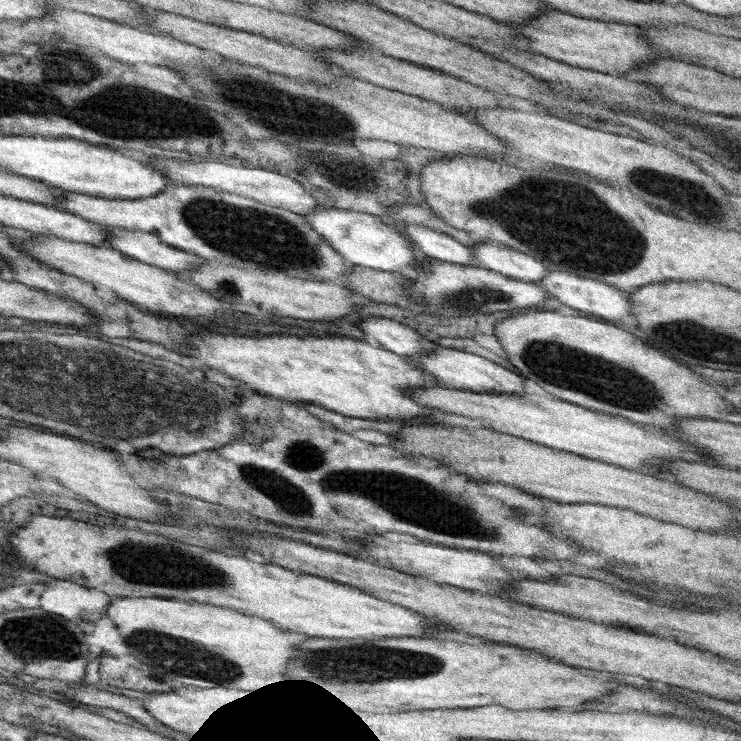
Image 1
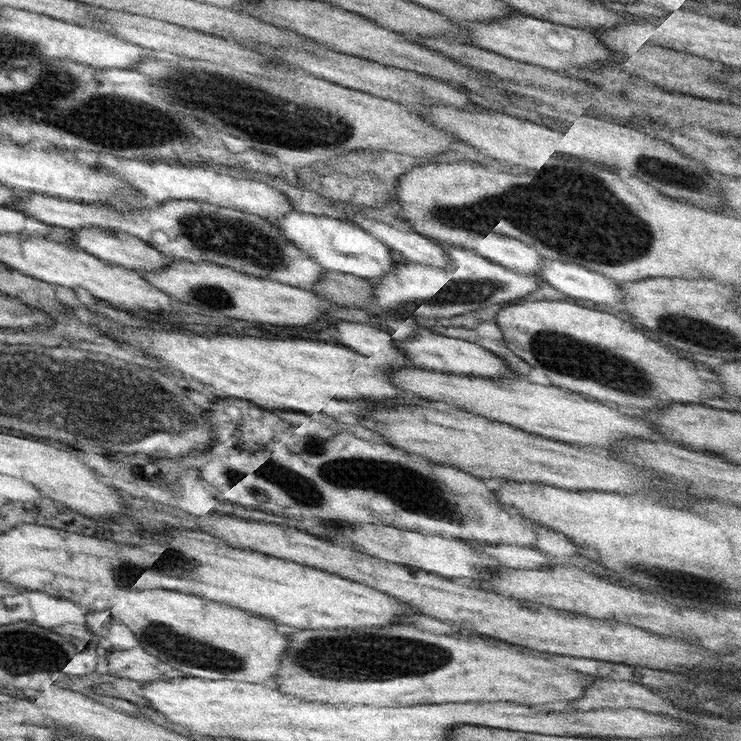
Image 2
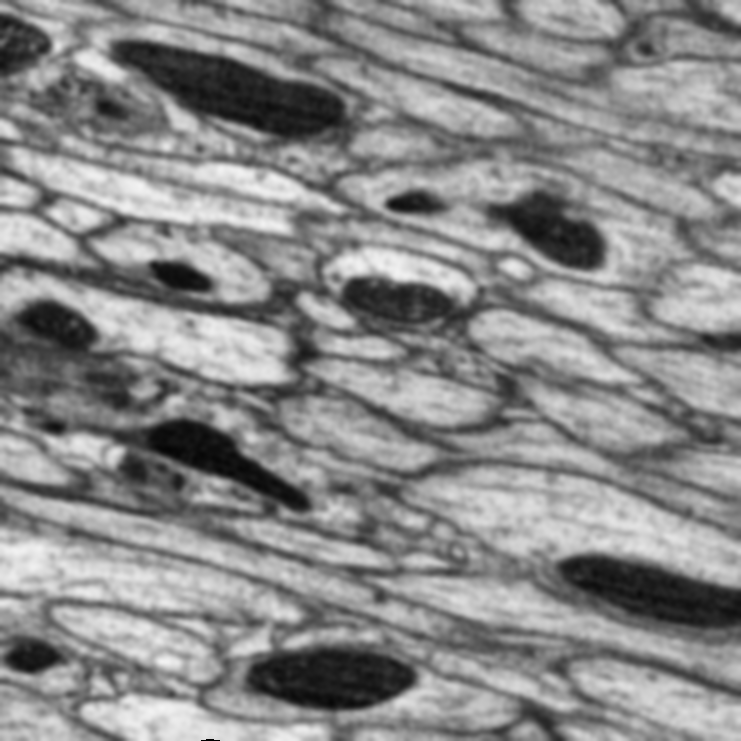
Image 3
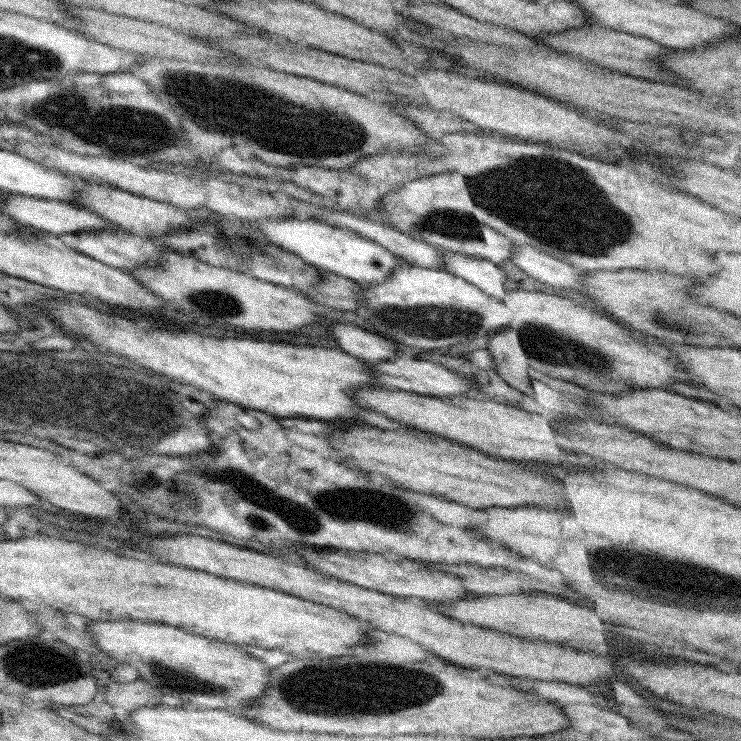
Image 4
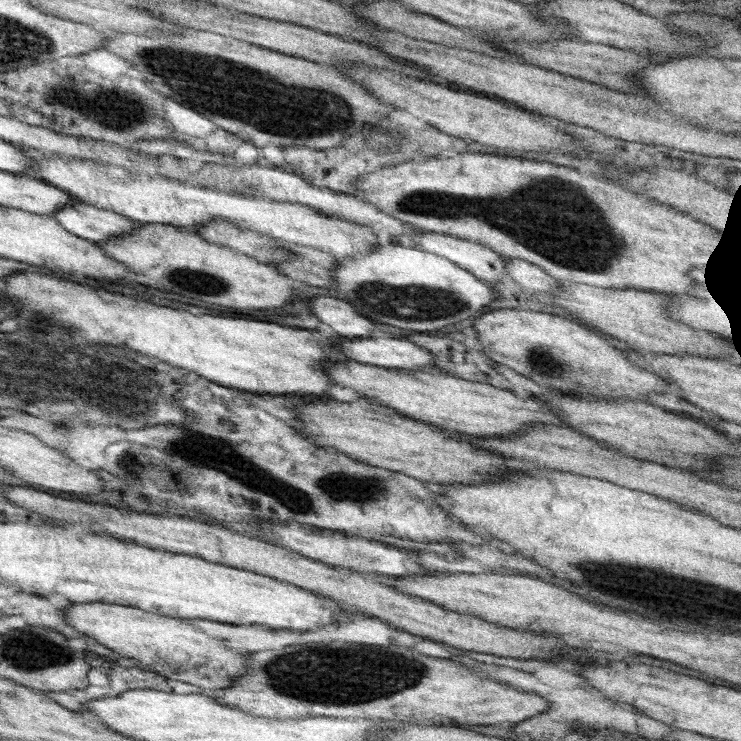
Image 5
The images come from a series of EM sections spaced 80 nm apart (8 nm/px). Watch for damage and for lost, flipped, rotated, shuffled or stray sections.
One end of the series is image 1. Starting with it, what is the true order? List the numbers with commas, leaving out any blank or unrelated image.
1, 2, 4, 5, 3

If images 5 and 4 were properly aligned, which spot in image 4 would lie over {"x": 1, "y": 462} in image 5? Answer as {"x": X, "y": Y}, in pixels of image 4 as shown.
{"x": 7, "y": 481}

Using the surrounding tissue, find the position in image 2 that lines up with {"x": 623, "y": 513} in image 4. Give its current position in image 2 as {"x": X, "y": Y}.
{"x": 638, "y": 523}

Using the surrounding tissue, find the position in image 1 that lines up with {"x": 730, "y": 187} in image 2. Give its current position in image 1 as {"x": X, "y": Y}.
{"x": 721, "y": 196}

